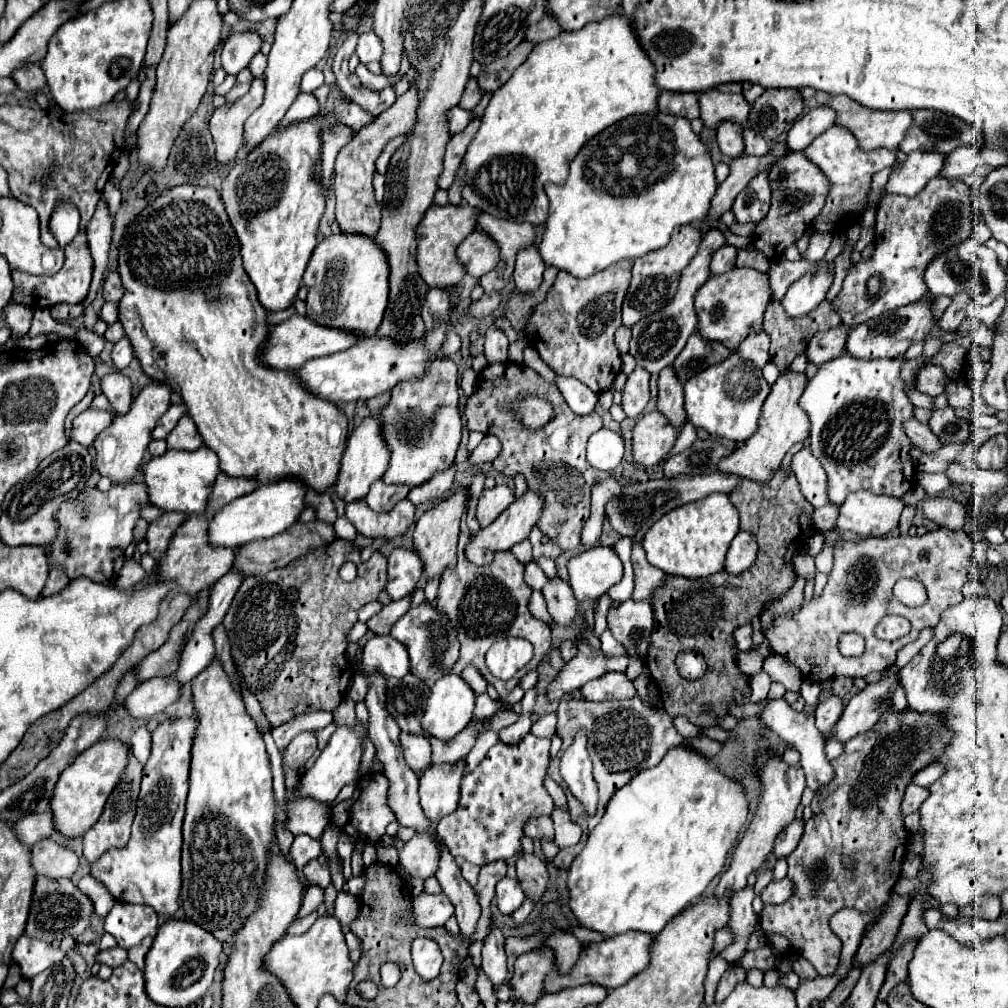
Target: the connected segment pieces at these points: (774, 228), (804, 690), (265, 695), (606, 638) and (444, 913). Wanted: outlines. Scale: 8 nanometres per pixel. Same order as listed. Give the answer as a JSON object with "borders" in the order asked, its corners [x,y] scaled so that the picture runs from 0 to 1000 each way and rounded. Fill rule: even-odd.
{"borders":[[[[784,151],[766,163],[762,169],[762,179],[766,187],[764,208],[758,218],[750,222],[750,228],[744,236],[744,242],[758,250],[762,258],[772,258],[776,250],[786,244],[806,222],[806,218],[813,212],[819,194],[821,194],[821,179],[819,175],[798,155],[798,151]]],[[[798,675],[794,685],[794,688],[799,692],[799,696],[804,699],[808,699],[814,686],[814,681],[812,677],[802,677]]],[[[331,536],[321,544],[313,544],[290,556],[282,563],[246,571],[240,577],[220,619],[224,621],[224,629],[230,639],[230,653],[240,665],[248,685],[254,688],[262,710],[272,722],[310,704],[329,706],[339,696],[349,673],[349,661],[345,659],[343,649],[343,629],[355,617],[355,605],[373,595],[375,587],[381,585],[381,575],[383,554],[377,548],[371,548],[365,558],[359,558],[353,542],[341,536]],[[341,558],[357,558],[351,577],[341,577],[337,573],[335,567]]],[[[601,625],[597,631],[595,631],[595,637],[597,637],[597,647],[599,647],[599,651],[601,653],[609,653],[609,651],[623,651],[623,647],[621,647],[621,643],[619,641],[615,641],[613,639],[613,635]]],[[[419,885],[417,889],[409,891],[409,913],[413,915],[415,921],[433,921],[440,919],[442,913],[450,907],[450,899],[446,897],[444,889],[440,887],[423,887]]]]}

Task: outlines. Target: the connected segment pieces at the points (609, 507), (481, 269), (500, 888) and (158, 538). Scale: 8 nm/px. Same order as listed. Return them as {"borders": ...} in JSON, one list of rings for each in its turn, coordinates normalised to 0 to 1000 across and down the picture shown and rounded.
{"borders":[[[[708,468],[708,470],[700,470],[700,472],[669,472],[669,474],[657,474],[657,476],[643,476],[643,478],[629,478],[629,480],[621,480],[617,484],[617,492],[607,494],[605,498],[601,498],[599,502],[599,512],[605,518],[605,522],[617,530],[617,532],[625,532],[625,534],[633,534],[637,536],[639,530],[645,526],[645,522],[655,516],[659,510],[663,510],[665,506],[673,504],[675,500],[683,500],[688,496],[694,496],[706,488],[726,488],[730,482],[734,480],[732,472],[726,470],[718,470],[718,468]]],[[[470,228],[452,246],[452,256],[462,266],[462,272],[478,276],[488,266],[492,266],[496,248],[492,246],[492,242],[488,242],[488,238],[484,238],[484,234],[480,234],[480,230]]],[[[498,871],[492,877],[492,897],[498,907],[508,907],[520,895],[520,883],[512,871]]],[[[163,508],[159,514],[149,518],[145,528],[145,538],[147,538],[147,550],[153,556],[159,556],[159,552],[167,544],[167,536],[171,534],[171,528],[180,522],[184,515],[185,512],[182,509]]]]}

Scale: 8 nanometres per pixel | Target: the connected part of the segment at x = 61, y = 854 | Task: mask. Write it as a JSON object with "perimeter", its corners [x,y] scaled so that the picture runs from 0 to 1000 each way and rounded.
{"perimeter":[[[52,831],[40,833],[30,839],[30,853],[36,867],[44,867],[48,871],[69,871],[77,861],[77,849],[56,837]]]}

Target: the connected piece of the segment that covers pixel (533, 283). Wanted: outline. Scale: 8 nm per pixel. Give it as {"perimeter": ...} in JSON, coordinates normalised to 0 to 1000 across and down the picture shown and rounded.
{"perimeter":[[[532,240],[528,244],[524,244],[524,248],[516,246],[514,254],[512,254],[512,264],[510,264],[510,280],[516,288],[520,290],[528,290],[534,286],[534,282],[538,280],[538,272],[540,272],[542,262],[538,260],[536,252],[534,252],[534,244]]]}

